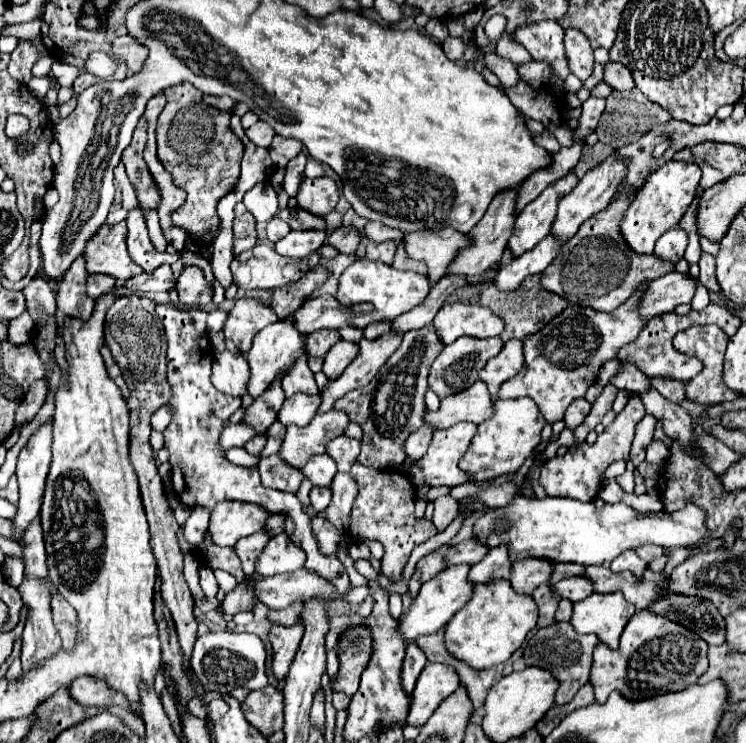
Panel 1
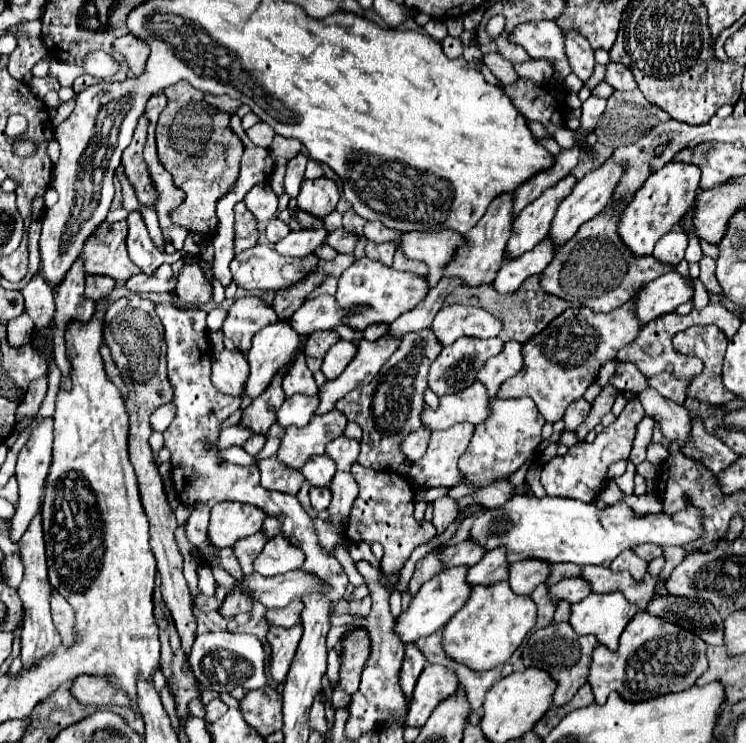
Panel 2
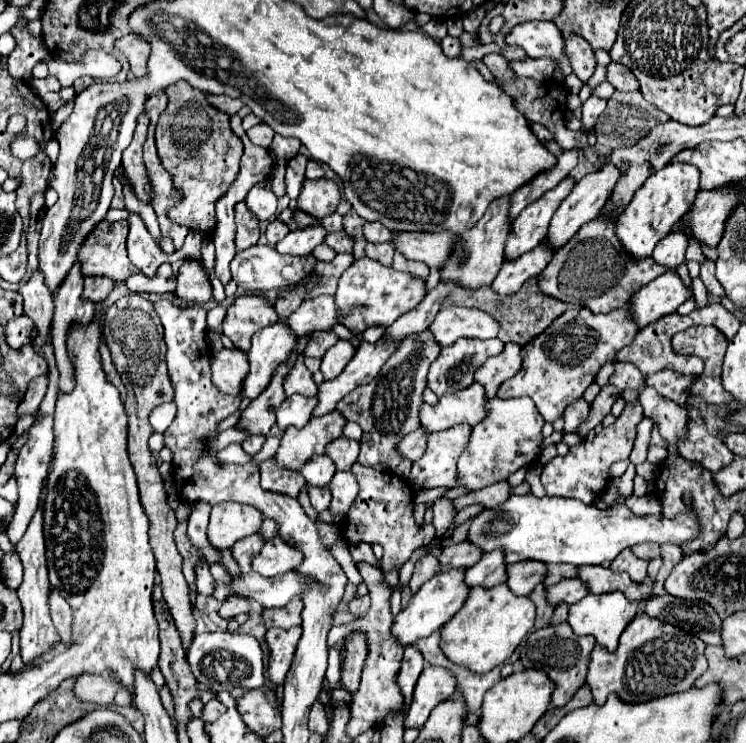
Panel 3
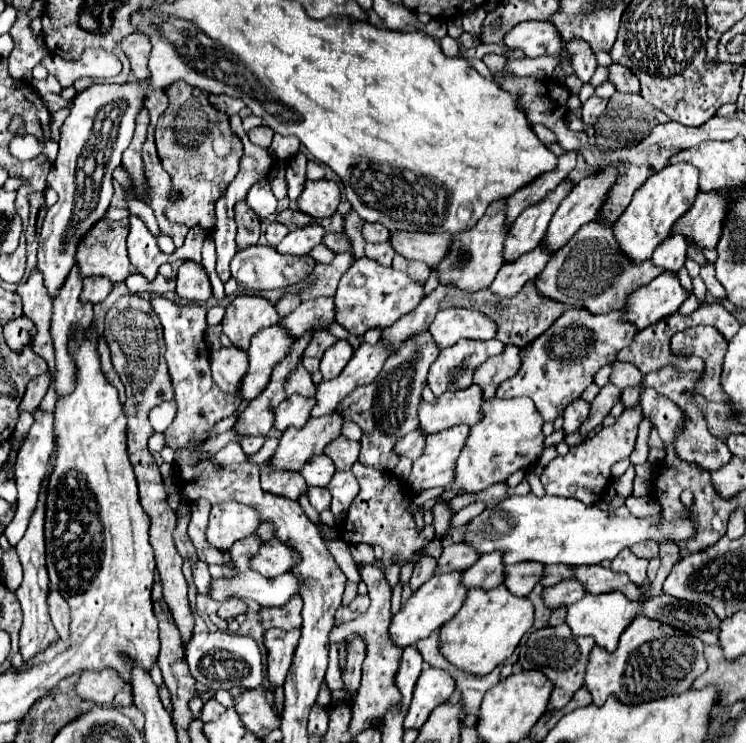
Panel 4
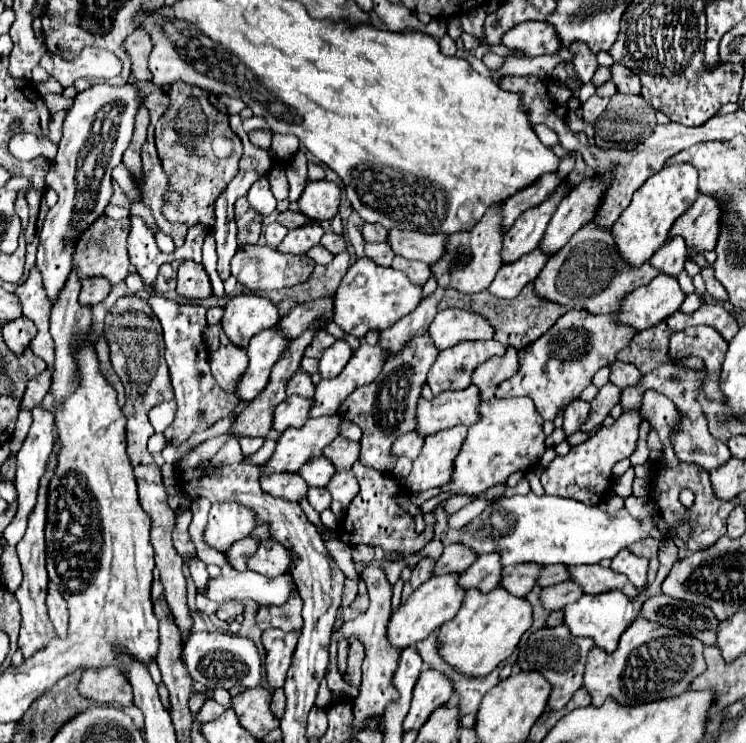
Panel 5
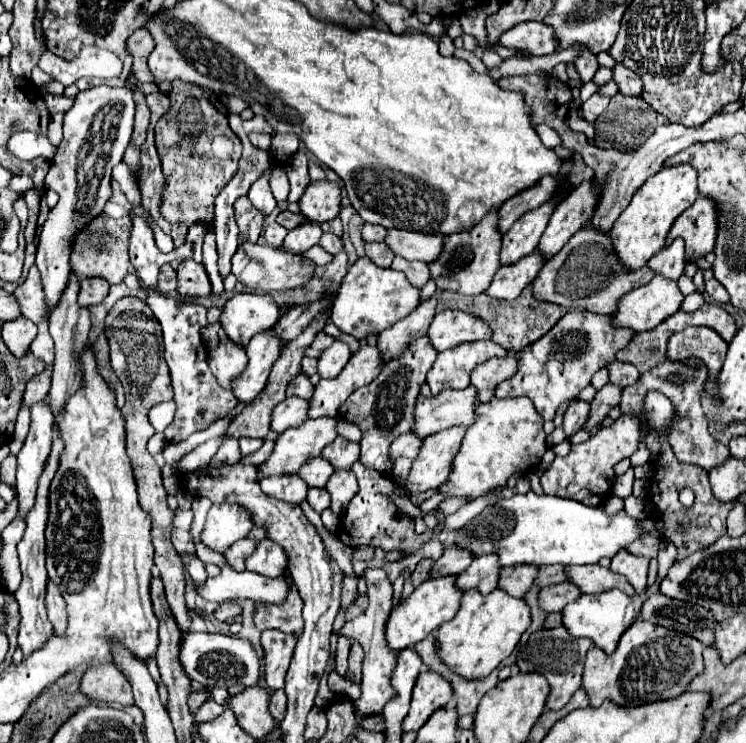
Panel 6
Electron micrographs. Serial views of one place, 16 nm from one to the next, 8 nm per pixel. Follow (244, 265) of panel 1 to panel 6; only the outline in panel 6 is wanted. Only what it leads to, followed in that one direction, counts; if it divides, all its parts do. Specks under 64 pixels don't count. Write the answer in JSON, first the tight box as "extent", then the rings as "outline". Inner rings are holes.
{"extent":[232,242,316,292],"outline":[[[242,242],[232,256],[232,274],[250,290],[260,290],[260,292],[272,292],[272,290],[290,290],[304,286],[312,276],[314,276],[316,264],[310,262],[308,258],[292,252],[280,252],[278,248],[272,246],[260,246],[260,244],[250,244]]]}

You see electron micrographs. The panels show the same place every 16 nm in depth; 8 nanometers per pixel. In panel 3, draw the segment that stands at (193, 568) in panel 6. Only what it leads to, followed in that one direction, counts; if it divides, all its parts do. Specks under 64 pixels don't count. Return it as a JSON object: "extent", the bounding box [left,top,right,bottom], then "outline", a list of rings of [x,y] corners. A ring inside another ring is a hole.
{"extent":[194,562,214,596],"outline":[[[198,562],[196,568],[194,568],[194,574],[196,574],[196,588],[198,588],[198,592],[204,594],[204,596],[210,596],[214,578],[208,572],[208,564],[206,562]]]}

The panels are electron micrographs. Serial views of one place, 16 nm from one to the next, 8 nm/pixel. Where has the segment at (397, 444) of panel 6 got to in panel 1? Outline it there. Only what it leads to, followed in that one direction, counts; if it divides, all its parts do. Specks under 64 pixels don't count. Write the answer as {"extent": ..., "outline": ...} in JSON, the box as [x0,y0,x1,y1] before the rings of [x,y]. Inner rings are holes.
{"extent":[404,426,434,460],"outline":[[[422,426],[420,430],[412,432],[412,434],[408,436],[408,440],[404,442],[404,452],[406,452],[406,456],[412,458],[412,460],[420,460],[420,458],[424,456],[424,452],[426,452],[428,444],[430,444],[432,432],[434,432],[434,430],[432,430],[430,426]]]}

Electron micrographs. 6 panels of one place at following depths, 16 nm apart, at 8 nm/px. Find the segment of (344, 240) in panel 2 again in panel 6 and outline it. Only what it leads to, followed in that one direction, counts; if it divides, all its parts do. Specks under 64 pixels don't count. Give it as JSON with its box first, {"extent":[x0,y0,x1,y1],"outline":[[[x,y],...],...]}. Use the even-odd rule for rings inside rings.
{"extent":[318,234,344,254],"outline":[[[322,234],[322,238],[320,238],[320,242],[318,242],[326,252],[330,252],[330,254],[338,254],[344,246],[342,246],[342,238],[338,238],[338,236],[334,236],[334,234]]]}

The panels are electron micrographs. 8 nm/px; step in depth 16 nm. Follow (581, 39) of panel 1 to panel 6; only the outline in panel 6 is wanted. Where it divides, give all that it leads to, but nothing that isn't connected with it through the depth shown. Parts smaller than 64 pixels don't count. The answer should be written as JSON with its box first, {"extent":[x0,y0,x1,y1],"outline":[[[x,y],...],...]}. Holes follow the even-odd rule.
{"extent":[574,50,600,82],"outline":[[[582,50],[582,54],[576,58],[574,66],[576,66],[576,70],[578,70],[578,74],[580,74],[582,82],[590,82],[590,80],[594,78],[596,70],[600,68],[600,64],[598,64],[596,56],[594,56],[590,50]]]}

